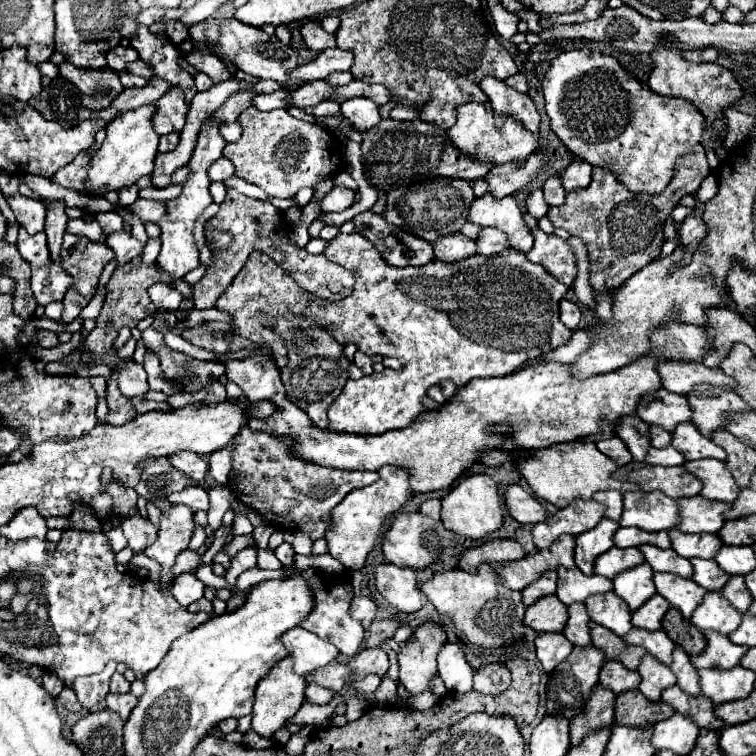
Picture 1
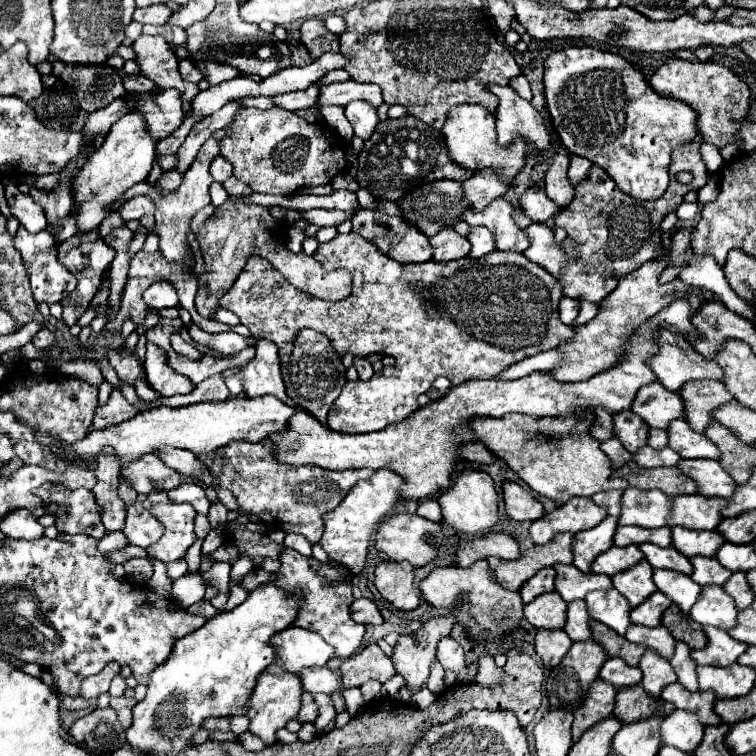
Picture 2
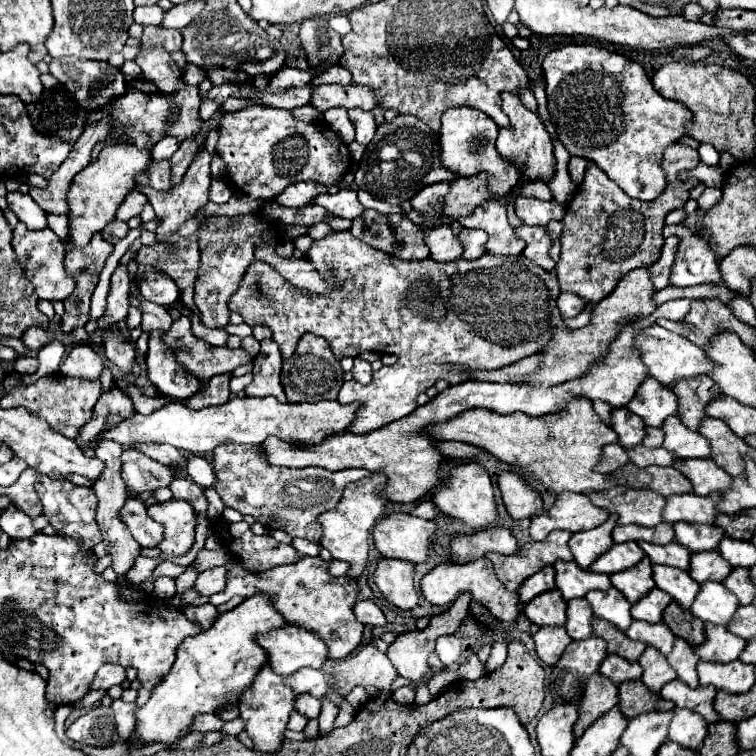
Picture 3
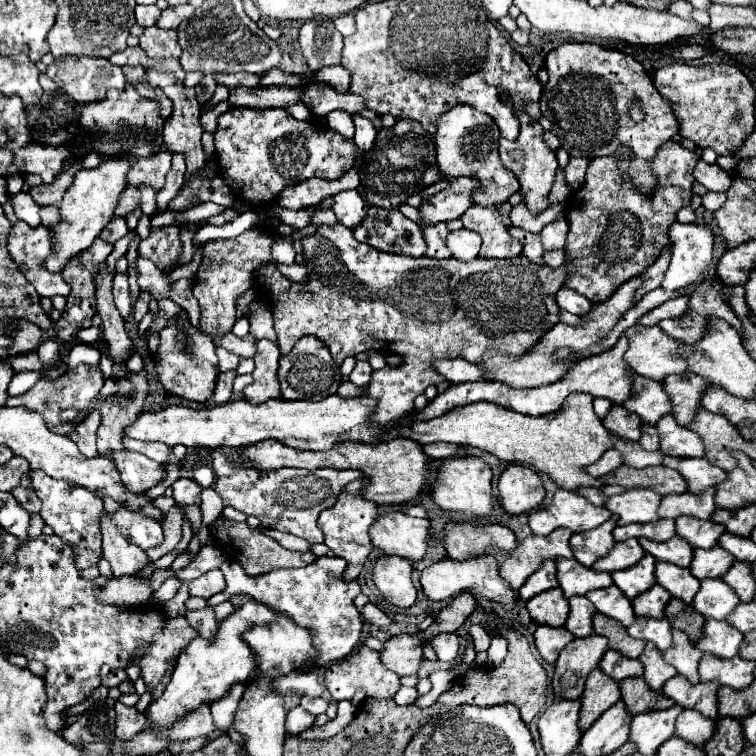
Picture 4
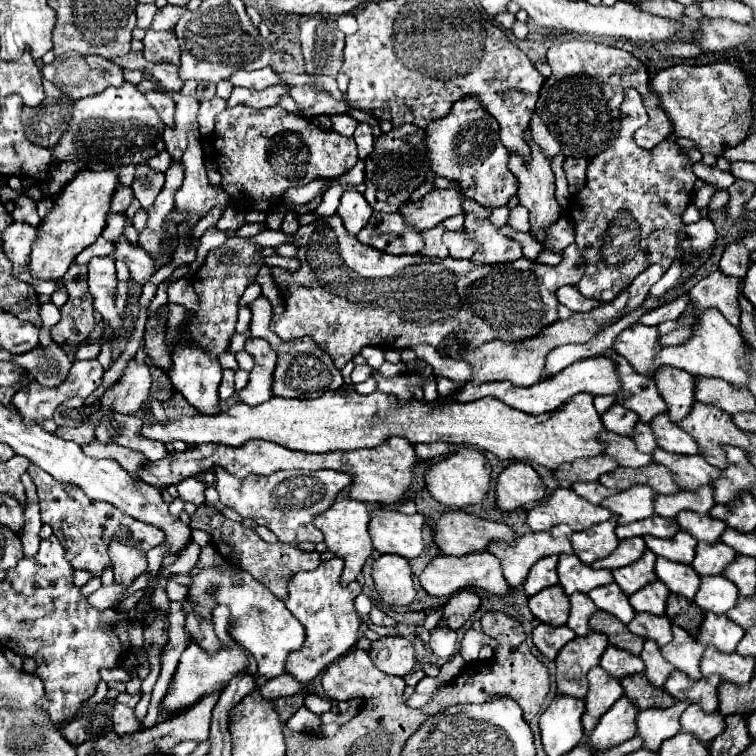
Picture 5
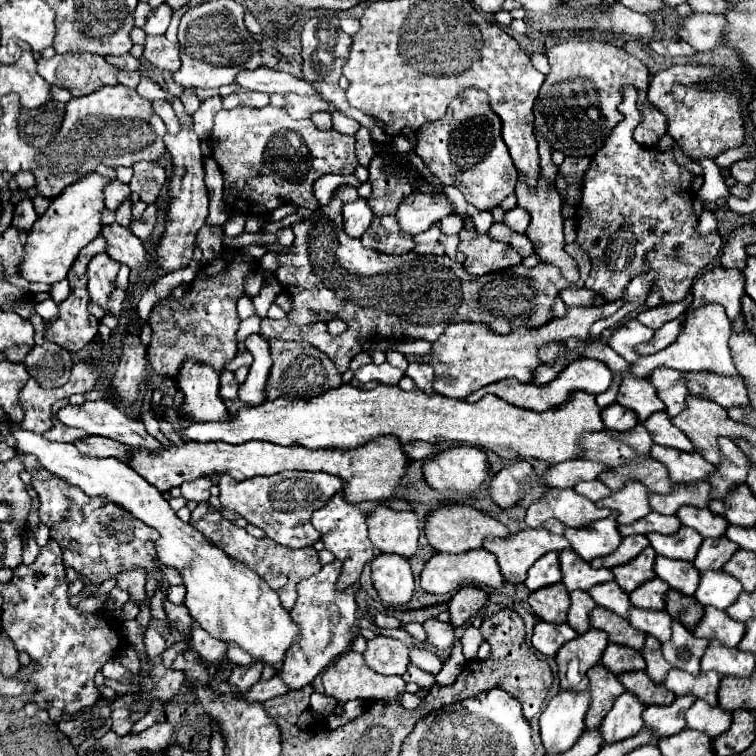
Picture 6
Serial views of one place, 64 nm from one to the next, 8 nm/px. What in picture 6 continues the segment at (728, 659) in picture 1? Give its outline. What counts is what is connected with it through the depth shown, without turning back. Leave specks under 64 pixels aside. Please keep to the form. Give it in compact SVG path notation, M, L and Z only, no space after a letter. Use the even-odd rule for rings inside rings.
M706 606L704 618L696 626L694 634L700 638L708 638L708 640L720 640L728 648L734 648L742 640L744 630L746 630L744 622L732 620L730 616L726 616L724 610Z

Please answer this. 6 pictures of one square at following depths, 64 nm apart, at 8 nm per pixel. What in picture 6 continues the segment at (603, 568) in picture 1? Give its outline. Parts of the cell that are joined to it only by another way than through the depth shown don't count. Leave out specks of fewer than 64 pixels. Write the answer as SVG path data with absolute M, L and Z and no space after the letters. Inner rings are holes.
M634 534L634 536L626 536L622 538L620 546L608 554L608 556L600 556L596 560L590 562L592 568L614 568L618 564L626 564L630 562L632 558L636 558L644 548L648 546L648 538L642 536L642 534Z

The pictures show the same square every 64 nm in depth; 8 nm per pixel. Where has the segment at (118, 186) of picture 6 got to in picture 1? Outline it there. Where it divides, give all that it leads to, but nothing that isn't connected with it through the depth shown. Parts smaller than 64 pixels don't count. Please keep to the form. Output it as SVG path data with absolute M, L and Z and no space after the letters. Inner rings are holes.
M138 198L134 204L126 206L134 216L138 216L142 222L158 222L166 208L164 208L164 202L160 200L146 200L146 198Z

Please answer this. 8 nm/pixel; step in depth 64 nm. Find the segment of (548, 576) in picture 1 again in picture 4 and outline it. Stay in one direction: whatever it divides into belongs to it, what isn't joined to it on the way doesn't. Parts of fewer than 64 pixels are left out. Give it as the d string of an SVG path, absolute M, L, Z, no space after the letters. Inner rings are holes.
M546 560L544 564L540 564L540 568L526 580L526 584L520 588L518 596L526 602L530 598L534 598L536 594L556 588L558 580L556 580L556 562L554 560Z

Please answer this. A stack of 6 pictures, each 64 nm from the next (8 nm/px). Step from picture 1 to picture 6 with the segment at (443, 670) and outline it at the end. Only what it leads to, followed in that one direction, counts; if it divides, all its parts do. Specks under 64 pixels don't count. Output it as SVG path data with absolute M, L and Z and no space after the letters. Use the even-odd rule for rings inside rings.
M430 618L424 622L424 630L426 630L426 636L428 636L428 642L432 646L436 646L438 650L448 650L456 636L454 636L454 626L452 624L446 624L446 622L440 622L436 618Z

